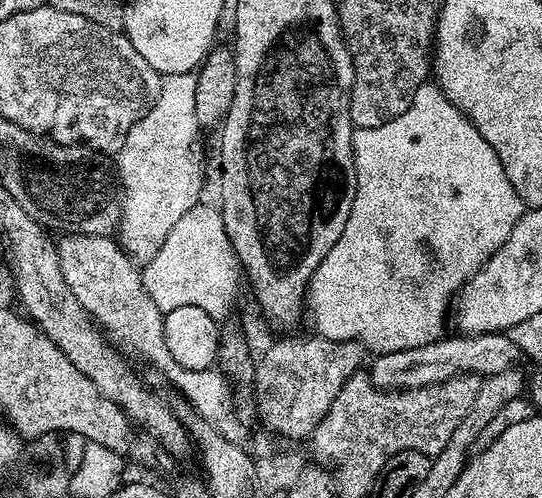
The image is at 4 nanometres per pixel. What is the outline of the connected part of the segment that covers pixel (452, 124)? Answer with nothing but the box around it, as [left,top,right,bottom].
[306,83,526,355]

